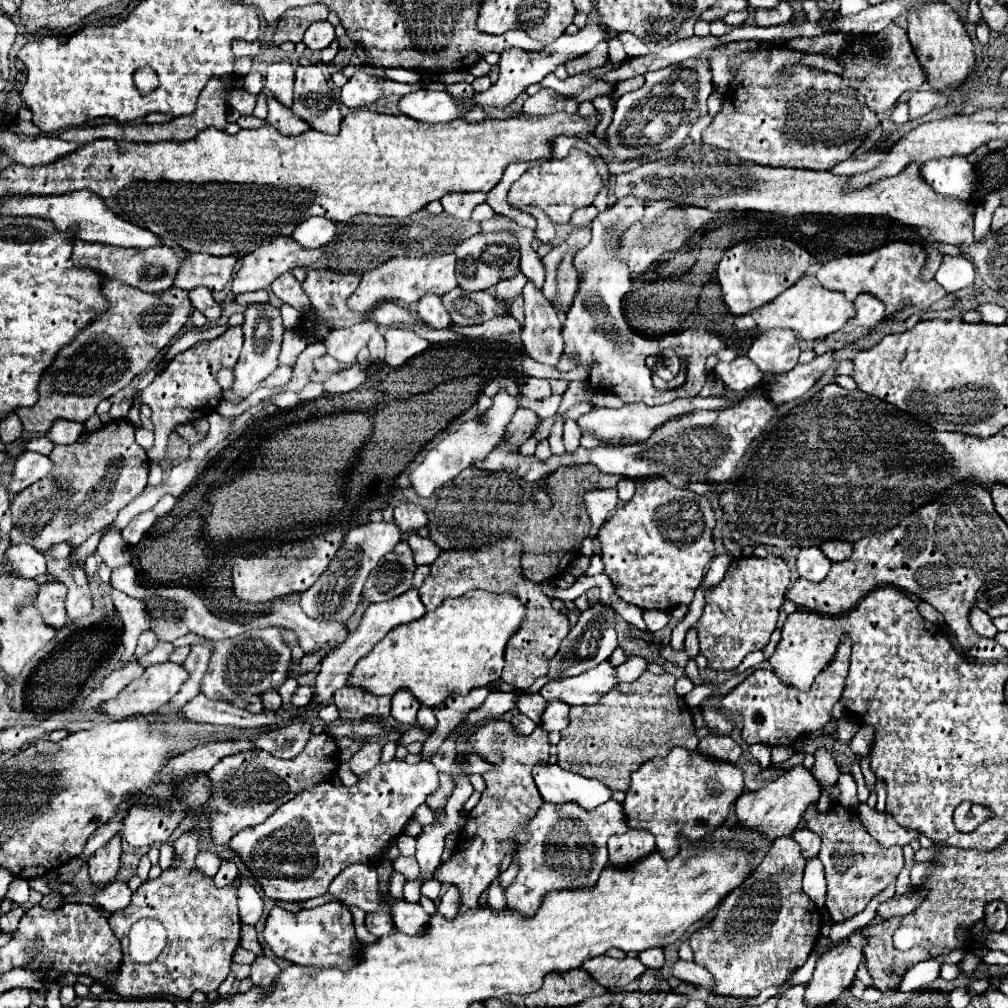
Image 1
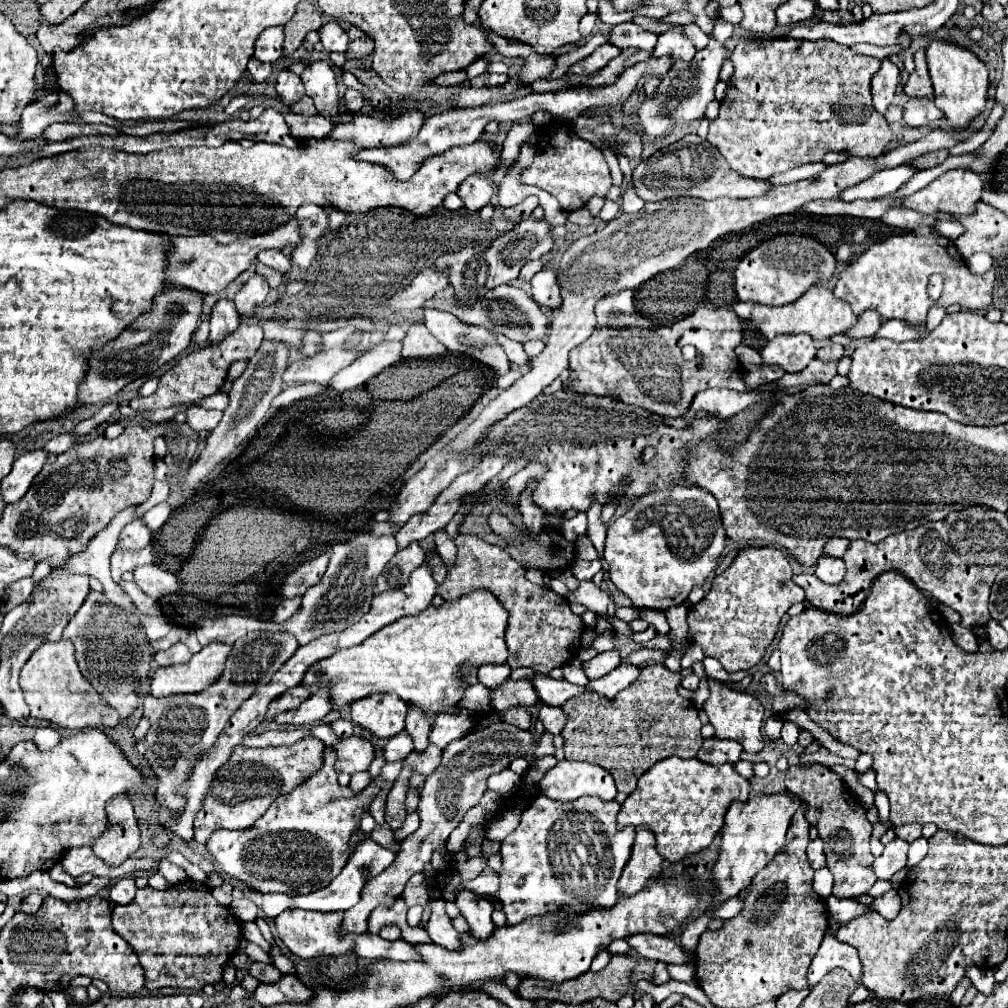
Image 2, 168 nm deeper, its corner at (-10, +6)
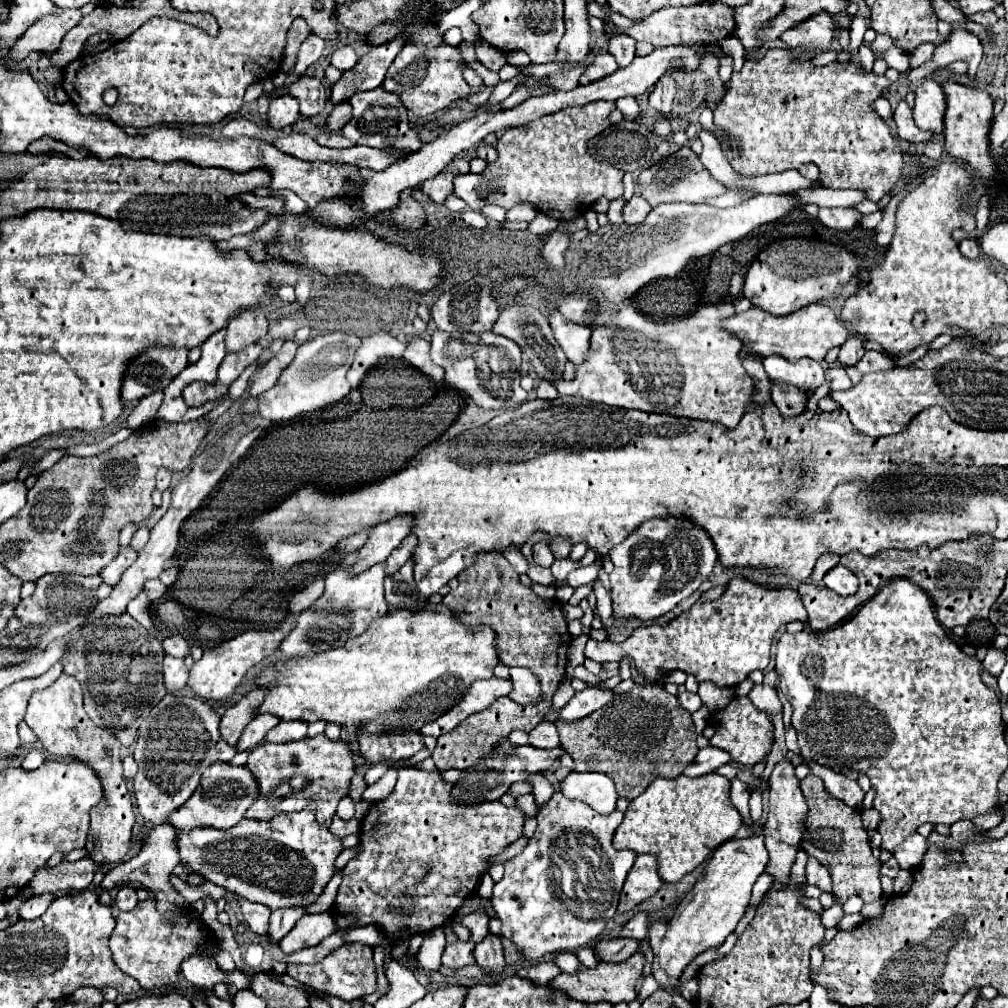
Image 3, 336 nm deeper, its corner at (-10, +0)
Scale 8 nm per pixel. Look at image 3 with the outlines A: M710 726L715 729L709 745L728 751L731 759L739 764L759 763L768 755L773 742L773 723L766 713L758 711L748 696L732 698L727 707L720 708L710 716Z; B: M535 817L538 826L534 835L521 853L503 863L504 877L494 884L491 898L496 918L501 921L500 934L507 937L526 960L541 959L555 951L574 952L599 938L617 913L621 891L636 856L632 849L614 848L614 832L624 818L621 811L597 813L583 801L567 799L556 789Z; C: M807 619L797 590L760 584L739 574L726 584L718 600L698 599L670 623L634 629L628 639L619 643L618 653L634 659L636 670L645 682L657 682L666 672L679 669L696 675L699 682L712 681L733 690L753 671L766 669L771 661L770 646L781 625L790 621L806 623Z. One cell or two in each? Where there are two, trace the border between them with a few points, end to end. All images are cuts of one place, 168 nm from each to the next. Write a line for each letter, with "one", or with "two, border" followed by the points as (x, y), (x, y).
A: one
B: one
C: one

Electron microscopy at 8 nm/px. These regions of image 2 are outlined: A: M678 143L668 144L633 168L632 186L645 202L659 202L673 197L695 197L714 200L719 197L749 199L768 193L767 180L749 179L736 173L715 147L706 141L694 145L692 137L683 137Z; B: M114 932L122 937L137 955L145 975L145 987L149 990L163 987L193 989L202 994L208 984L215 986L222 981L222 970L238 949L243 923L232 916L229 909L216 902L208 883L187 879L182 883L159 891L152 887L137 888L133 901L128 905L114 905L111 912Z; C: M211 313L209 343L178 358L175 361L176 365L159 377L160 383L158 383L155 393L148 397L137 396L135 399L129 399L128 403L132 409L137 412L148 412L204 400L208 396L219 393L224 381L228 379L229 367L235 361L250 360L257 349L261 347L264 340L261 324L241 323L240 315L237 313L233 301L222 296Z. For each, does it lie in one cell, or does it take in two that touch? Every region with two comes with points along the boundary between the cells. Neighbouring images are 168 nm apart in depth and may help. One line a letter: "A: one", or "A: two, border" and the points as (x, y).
A: one
B: one
C: two, border (240, 322), (218, 344), (208, 344)

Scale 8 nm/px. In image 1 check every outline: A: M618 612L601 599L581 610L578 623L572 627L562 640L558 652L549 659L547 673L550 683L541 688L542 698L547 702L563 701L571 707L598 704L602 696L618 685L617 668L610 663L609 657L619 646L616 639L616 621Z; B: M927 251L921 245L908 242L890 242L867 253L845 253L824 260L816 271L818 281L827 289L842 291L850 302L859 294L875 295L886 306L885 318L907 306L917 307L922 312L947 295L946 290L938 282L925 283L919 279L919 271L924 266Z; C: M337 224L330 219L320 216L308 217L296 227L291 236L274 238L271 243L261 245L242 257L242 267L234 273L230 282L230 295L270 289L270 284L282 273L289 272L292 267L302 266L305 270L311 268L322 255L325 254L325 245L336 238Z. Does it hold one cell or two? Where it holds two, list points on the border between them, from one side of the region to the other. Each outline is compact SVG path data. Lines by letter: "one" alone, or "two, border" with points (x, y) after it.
A: two, border (608, 660), (602, 661), (596, 666), (574, 676), (565, 676), (550, 681)
B: one
C: two, border (290, 237), (300, 245), (309, 247), (324, 246)

